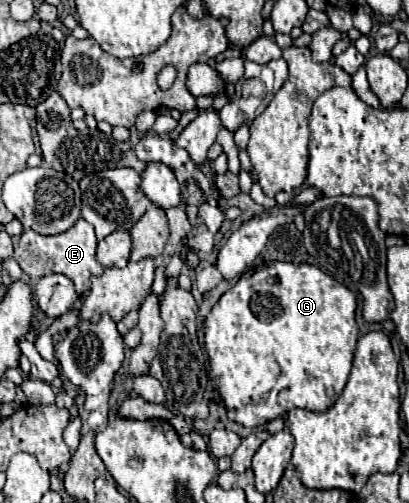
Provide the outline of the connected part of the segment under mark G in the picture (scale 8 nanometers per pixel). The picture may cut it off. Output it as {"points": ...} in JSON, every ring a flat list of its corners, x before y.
{"points":[[273,261,261,269,251,269,247,273,241,275,241,279,227,289,221,299,215,303,215,307,209,311,207,319,204,322,204,339,205,351,209,355,209,367,211,367,211,377,217,379,217,387,219,387,219,395,227,407,227,411,233,413,233,419,245,427,259,427,269,423,271,419,277,419,279,415,301,407,301,409,309,409,309,411,317,411,323,413,327,411,339,397,339,393,343,391,347,379,349,379,349,371,351,371,351,363,353,363,353,351,355,351,355,343,359,339,359,329,355,323,355,309,357,309,357,297,353,291,349,291,345,285,341,285,339,281,335,281,331,275,323,273,321,269,307,265,307,263,285,263,285,261]]}

